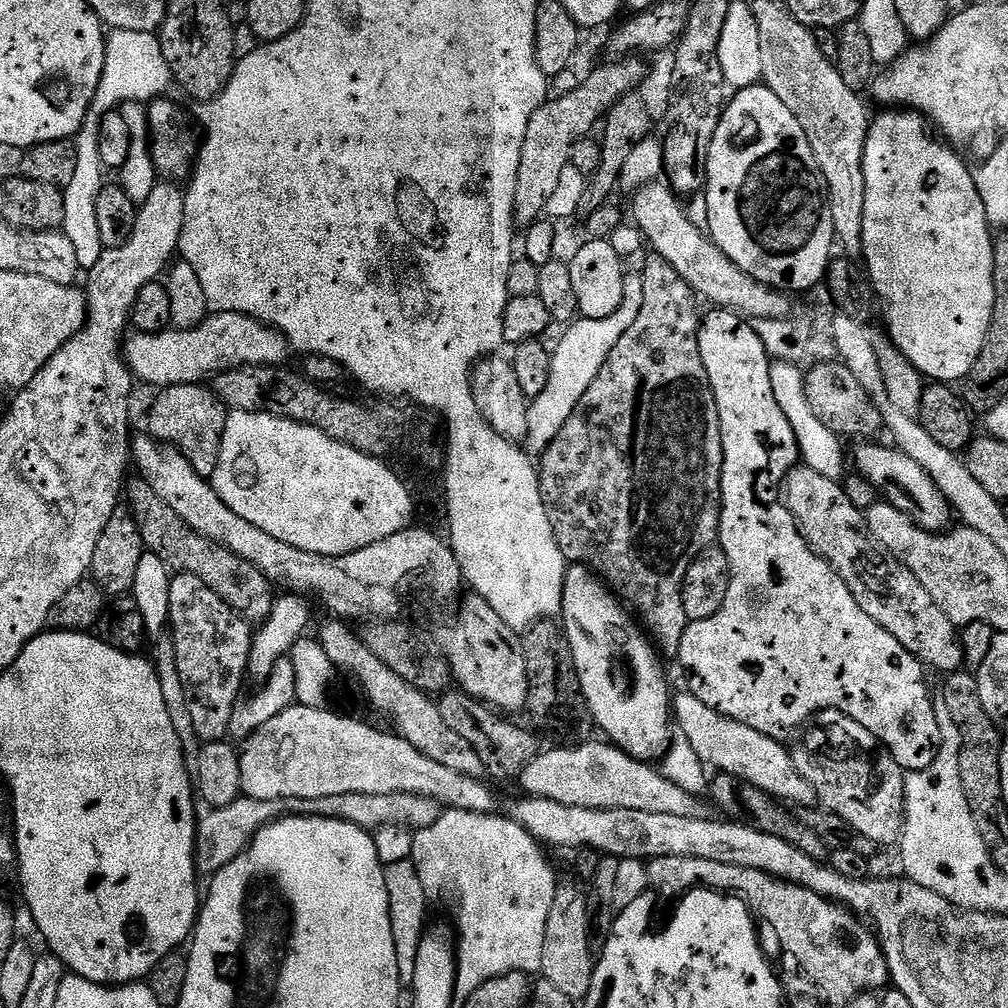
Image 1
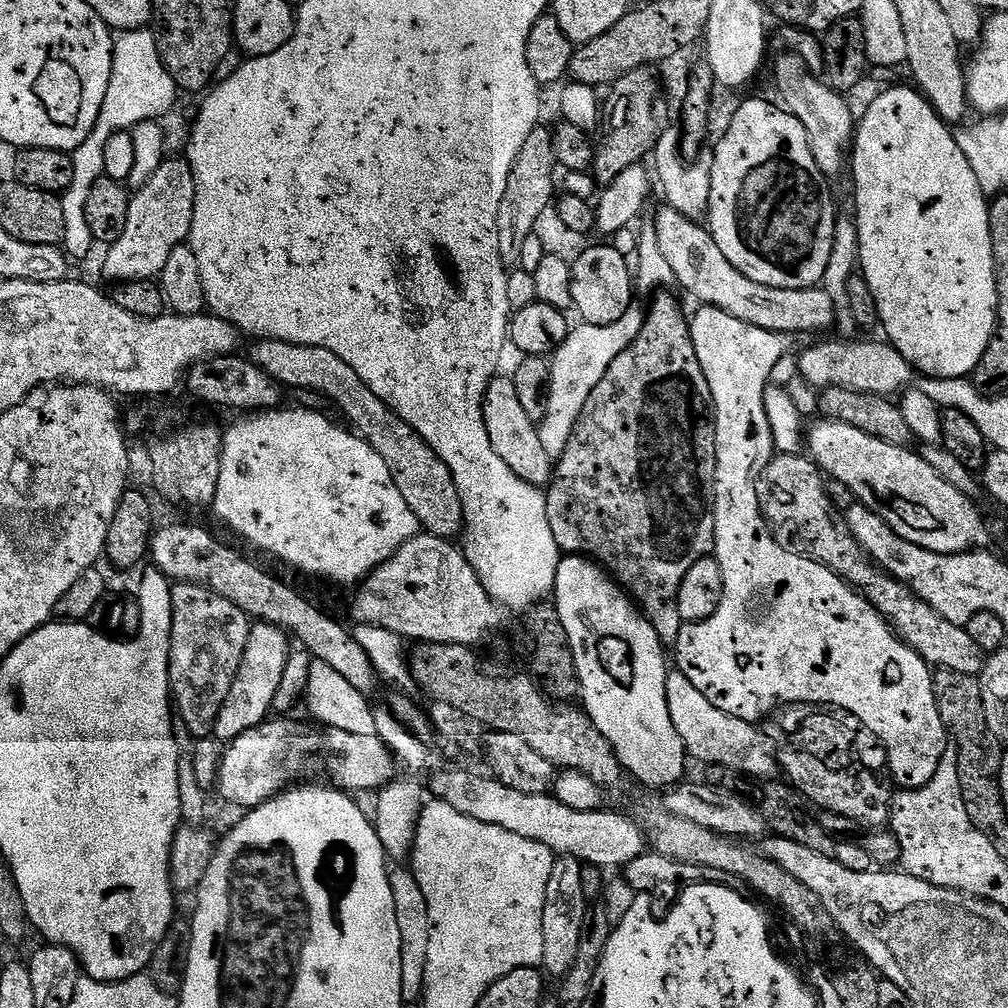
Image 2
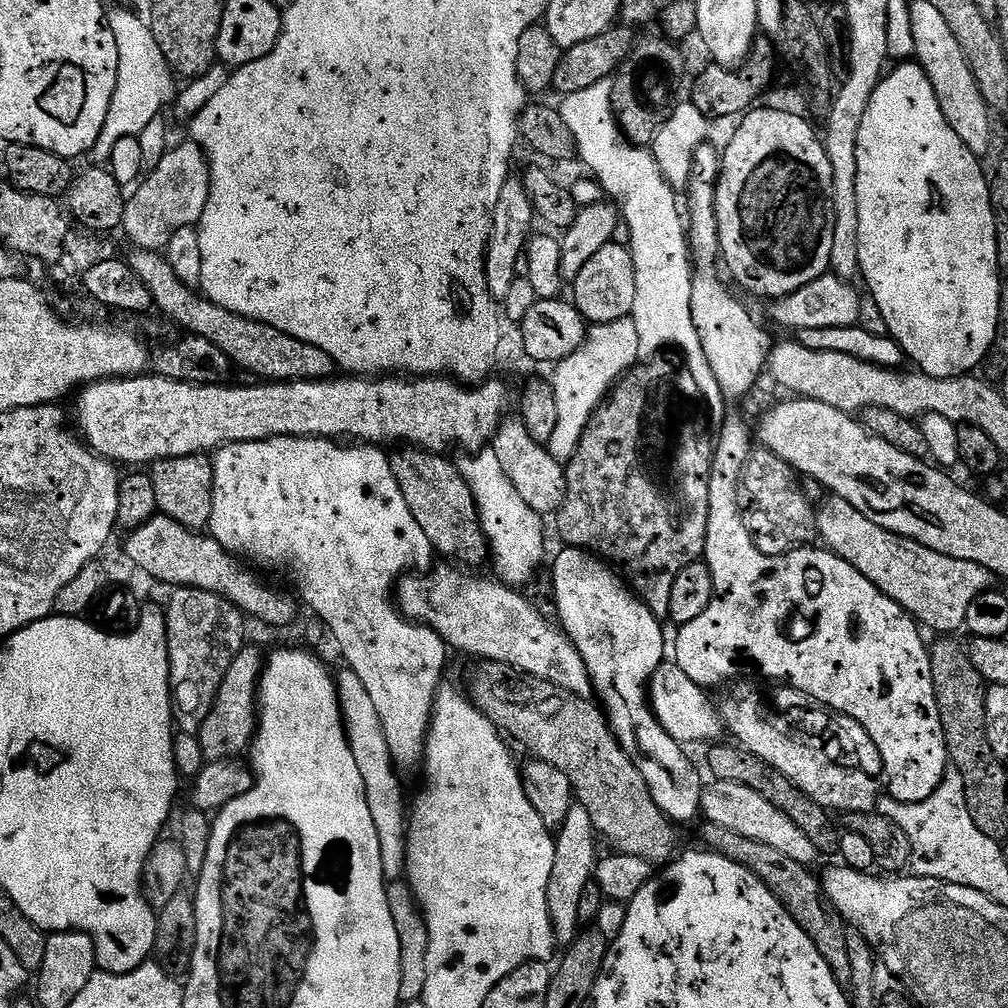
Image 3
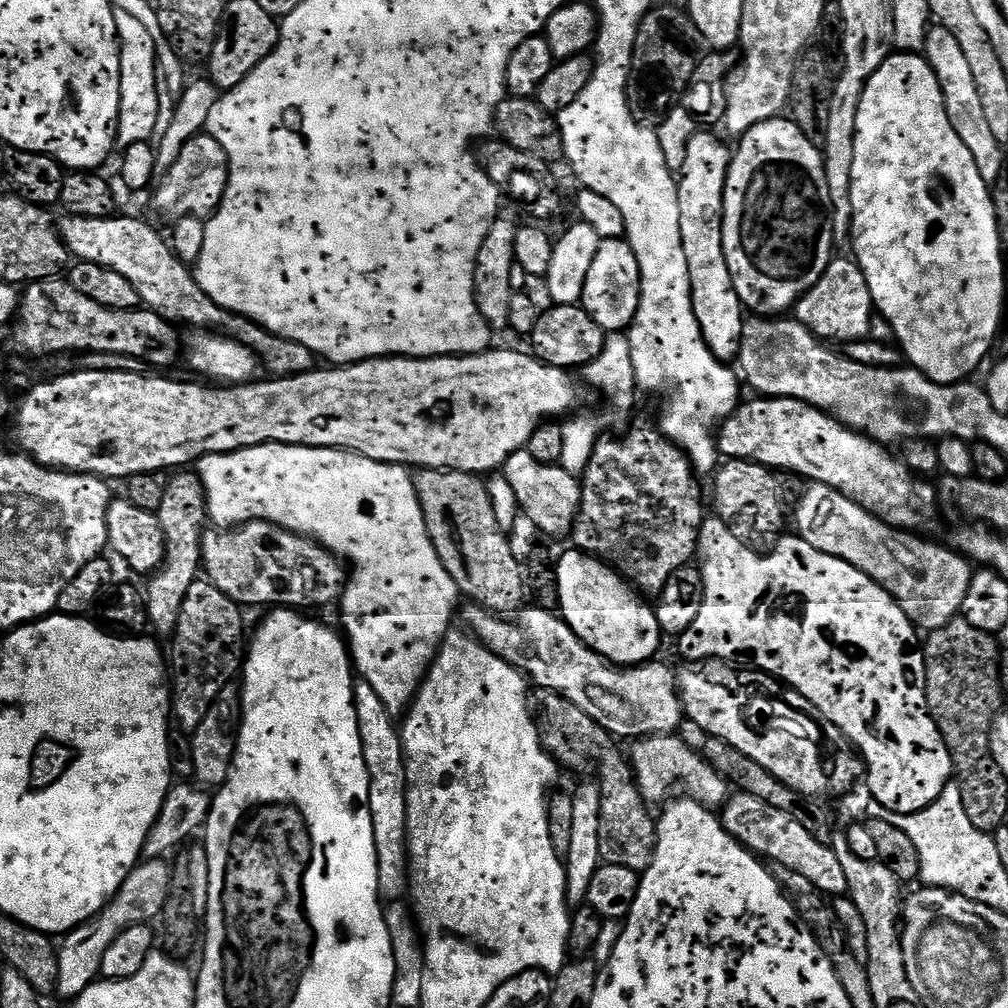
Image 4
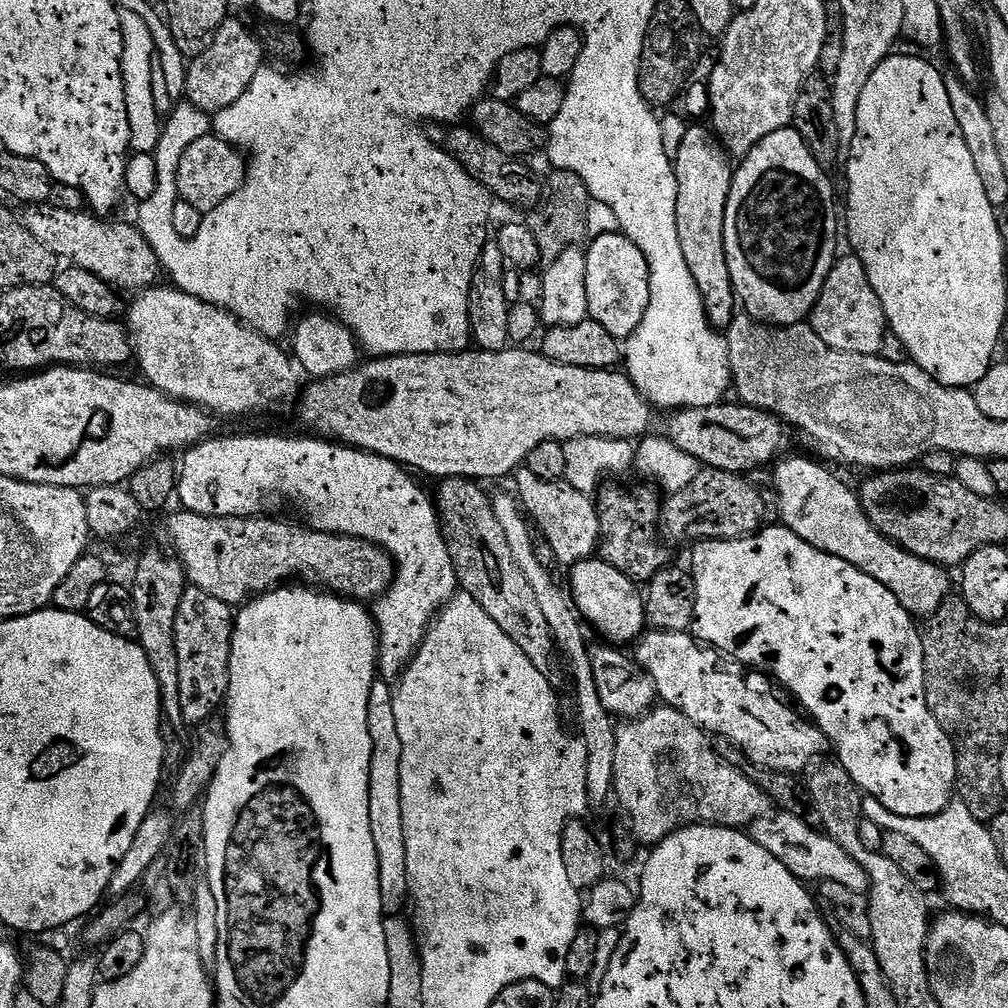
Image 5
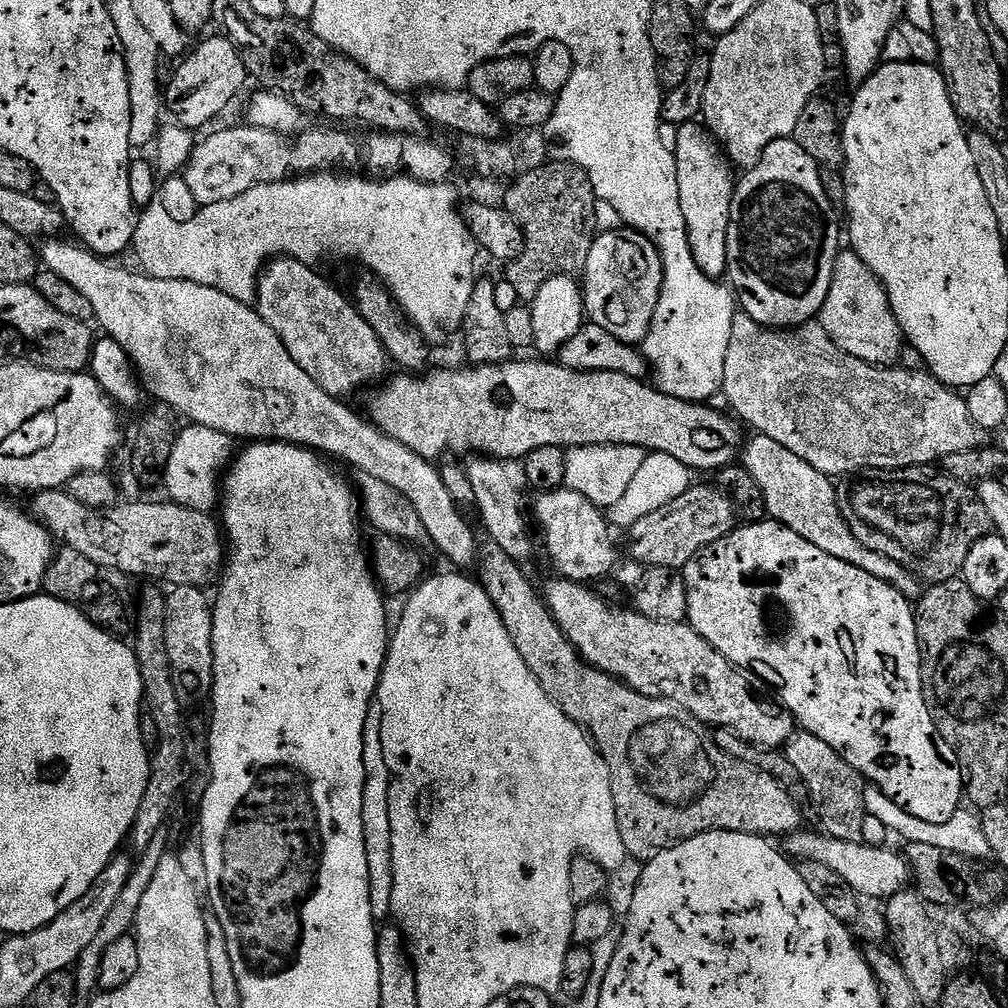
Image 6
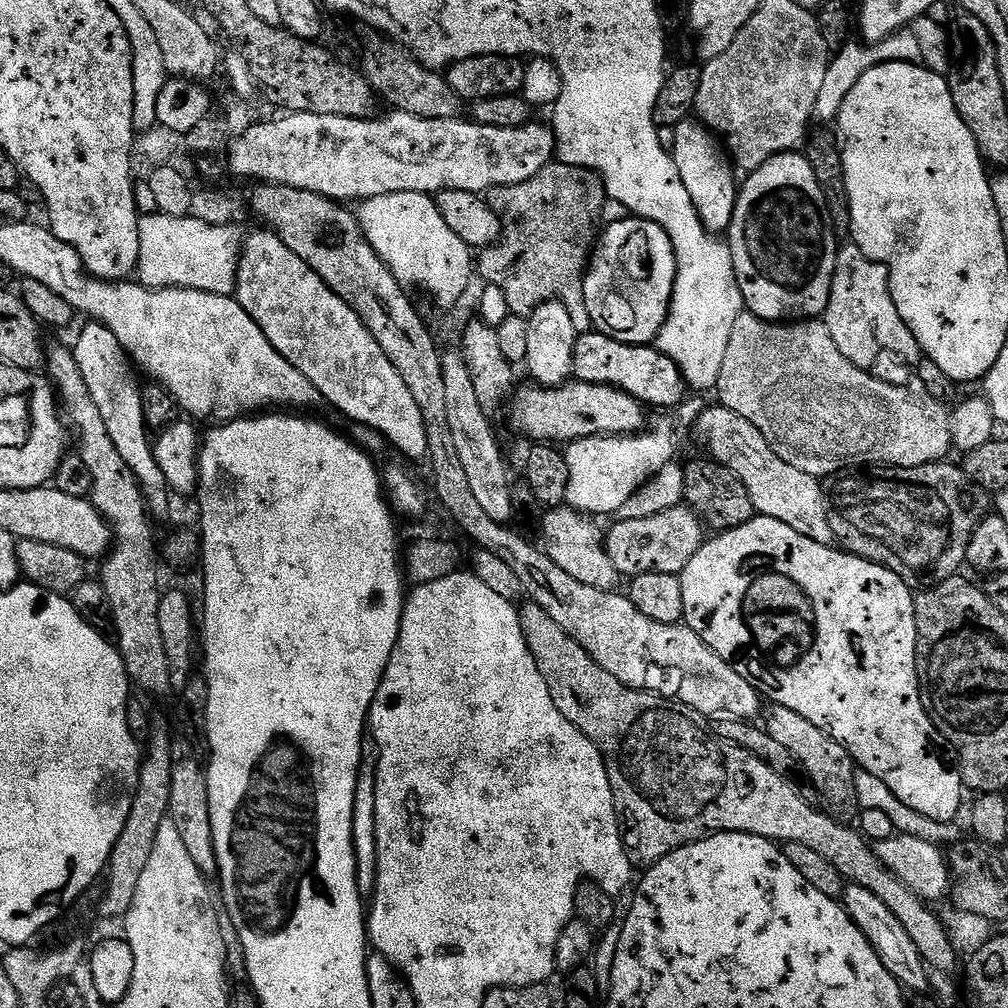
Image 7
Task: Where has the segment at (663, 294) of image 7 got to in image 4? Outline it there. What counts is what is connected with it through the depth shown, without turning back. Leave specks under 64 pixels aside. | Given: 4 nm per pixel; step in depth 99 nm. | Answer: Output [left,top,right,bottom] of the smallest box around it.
[582,239,640,334]

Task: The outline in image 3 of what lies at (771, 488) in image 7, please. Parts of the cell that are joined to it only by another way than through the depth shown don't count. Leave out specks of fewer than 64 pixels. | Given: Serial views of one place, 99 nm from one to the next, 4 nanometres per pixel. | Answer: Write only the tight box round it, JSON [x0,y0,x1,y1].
[816,496,993,634]

